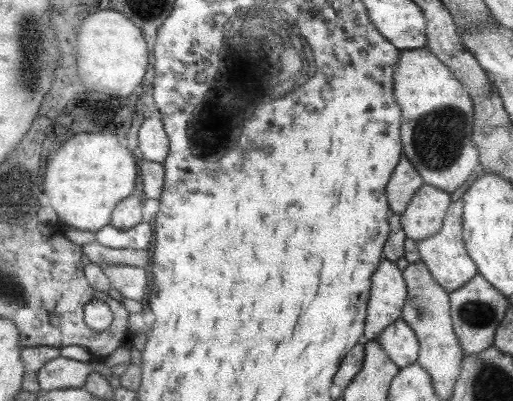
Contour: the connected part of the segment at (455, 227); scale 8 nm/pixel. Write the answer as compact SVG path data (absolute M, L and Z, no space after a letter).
M464 200L452 201L444 218L444 226L436 235L417 242L421 261L423 261L435 280L450 294L464 287L471 279L479 274L475 261L469 257L464 241Z

